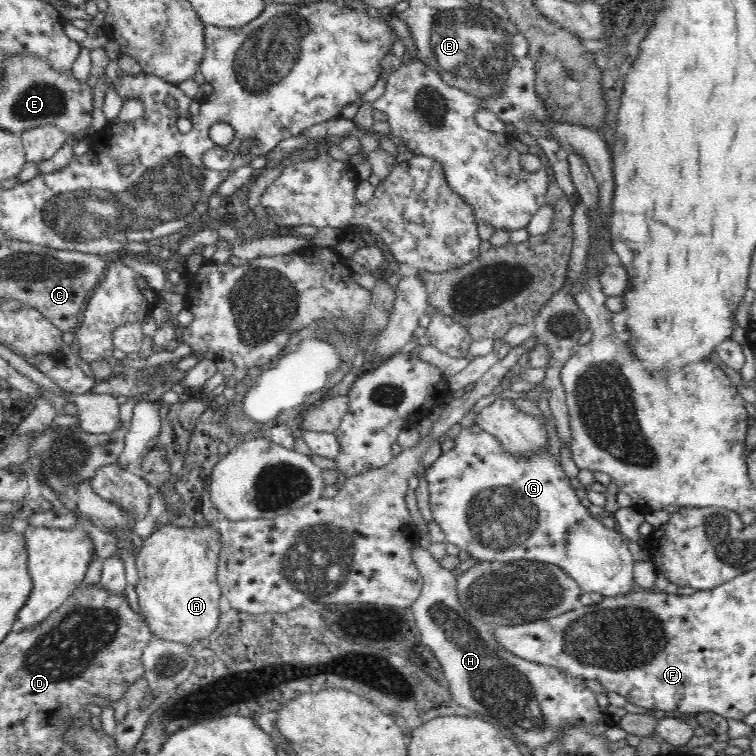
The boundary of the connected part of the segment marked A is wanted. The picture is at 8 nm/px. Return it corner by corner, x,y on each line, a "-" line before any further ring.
164,523
143,540
135,556
139,576
135,590
140,610
156,637
192,646
215,631
221,615
217,566
222,548
222,539
212,524

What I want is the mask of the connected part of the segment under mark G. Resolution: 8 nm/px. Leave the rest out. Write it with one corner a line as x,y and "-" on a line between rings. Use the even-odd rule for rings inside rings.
476,424
463,427
454,441
454,447
442,453
425,472
430,491
429,506
435,522
445,534
445,542
455,544
480,561
524,559
556,565
570,575
584,593
616,598
634,590
635,561
628,543
617,528
604,526
580,503
581,499
570,485
571,479
548,449
531,455
514,455

